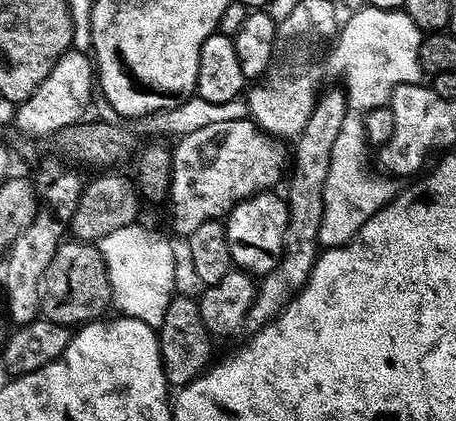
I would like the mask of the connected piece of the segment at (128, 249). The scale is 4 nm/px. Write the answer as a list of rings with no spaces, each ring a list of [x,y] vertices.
[[[135,221],[108,233],[96,245],[108,273],[110,297],[128,319],[144,321],[144,325],[157,328],[164,321],[164,313],[176,294],[174,288],[174,247],[162,235],[141,227]]]

